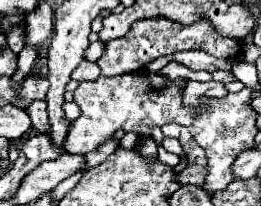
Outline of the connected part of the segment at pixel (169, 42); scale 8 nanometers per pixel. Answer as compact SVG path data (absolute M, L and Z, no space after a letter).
M150 18L150 20L134 22L126 36L108 42L104 54L98 58L98 66L102 70L102 76L118 76L118 74L126 74L126 72L144 68L148 62L152 62L158 56L174 54L180 50L204 50L216 58L236 58L238 52L242 52L242 44L244 42L220 36L206 22L192 24L192 26L180 26L166 18Z

